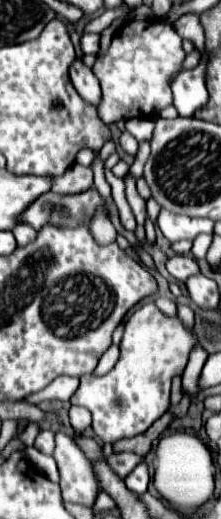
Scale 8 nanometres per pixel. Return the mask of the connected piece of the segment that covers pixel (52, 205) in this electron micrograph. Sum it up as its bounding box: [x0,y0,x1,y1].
[17,187,109,231]

